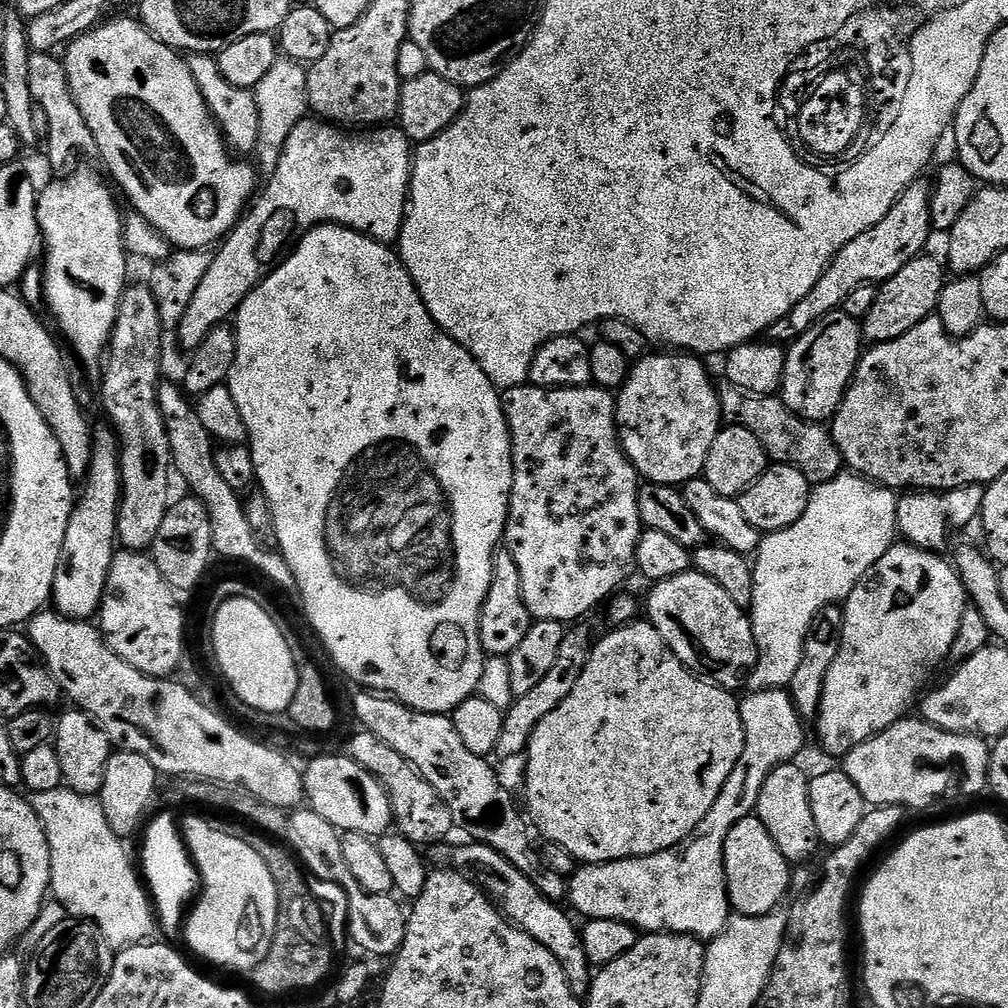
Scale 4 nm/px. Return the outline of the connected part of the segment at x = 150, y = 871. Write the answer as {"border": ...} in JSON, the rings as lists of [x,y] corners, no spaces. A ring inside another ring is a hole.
{"border":[[[160,814],[152,822],[150,820],[143,836],[142,876],[154,905],[159,931],[162,930],[167,935],[165,937],[172,940],[174,939],[172,937],[181,933],[186,912],[186,898],[191,895],[193,897],[199,889],[196,865],[184,845],[178,822],[177,820],[175,822],[172,815]]]}

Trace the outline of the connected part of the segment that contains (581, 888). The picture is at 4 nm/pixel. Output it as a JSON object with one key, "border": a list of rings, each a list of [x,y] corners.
{"border":[[[767,688],[747,695],[740,700],[744,723],[742,758],[730,770],[730,778],[726,778],[722,794],[710,806],[710,814],[698,822],[688,839],[658,854],[577,867],[567,881],[567,899],[584,918],[621,920],[644,934],[680,932],[701,942],[711,942],[727,926],[730,905],[724,877],[726,834],[739,820],[755,813],[766,778],[778,766],[793,763],[804,748],[805,721],[785,689]]]}

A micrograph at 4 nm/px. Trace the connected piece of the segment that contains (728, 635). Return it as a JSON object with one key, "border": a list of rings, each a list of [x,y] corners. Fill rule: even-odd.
{"border":[[[689,570],[674,578],[657,580],[651,588],[648,604],[646,600],[647,619],[656,627],[658,634],[662,634],[666,646],[670,646],[674,655],[687,668],[722,688],[743,689],[758,662],[758,646],[754,642],[754,630],[749,613],[740,608],[738,602],[734,602],[734,598],[730,598],[730,594],[726,594],[726,590],[722,590],[722,586],[718,586],[718,582],[714,582],[714,578],[710,578],[704,572]]]}

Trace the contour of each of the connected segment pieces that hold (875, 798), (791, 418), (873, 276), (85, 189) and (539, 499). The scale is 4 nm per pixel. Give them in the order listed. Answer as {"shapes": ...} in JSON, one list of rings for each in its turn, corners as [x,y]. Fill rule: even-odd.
{"shapes":[[[[922,718],[894,722],[874,738],[854,746],[842,758],[842,770],[858,786],[865,805],[898,804],[905,810],[932,808],[939,796],[961,792],[976,796],[989,787],[990,744],[983,736],[954,734],[926,723]]],[[[727,382],[719,385],[720,410],[728,424],[741,424],[768,452],[769,461],[778,464],[792,464],[806,474],[813,485],[824,484],[827,480],[841,475],[845,467],[842,454],[834,442],[831,431],[823,423],[809,422],[795,416],[784,404],[779,395],[763,396],[750,390],[742,390],[742,386],[734,386]]],[[[924,178],[915,180],[900,195],[898,202],[894,202],[890,214],[886,214],[886,218],[882,218],[878,226],[866,230],[866,234],[858,234],[854,242],[846,242],[846,246],[842,246],[840,253],[828,263],[822,278],[818,278],[814,290],[810,290],[810,294],[806,294],[806,298],[802,298],[802,302],[798,302],[798,306],[790,310],[788,318],[778,318],[778,322],[774,322],[770,336],[775,343],[781,346],[791,345],[794,337],[810,330],[810,326],[814,326],[823,316],[843,309],[846,298],[850,298],[854,290],[867,284],[876,286],[894,278],[894,274],[898,274],[898,270],[902,270],[906,262],[922,255],[927,249],[924,247],[927,246],[928,239],[934,236],[930,218],[932,184],[926,181]]],[[[75,168],[64,174],[69,176],[42,188],[36,202],[36,217],[42,237],[42,260],[44,256],[44,300],[64,331],[63,339],[68,339],[73,350],[80,355],[81,362],[85,364],[83,367],[99,369],[105,363],[108,345],[112,343],[112,331],[118,318],[120,299],[130,284],[130,253],[124,247],[125,221],[122,216],[120,220],[120,208],[116,205],[117,193],[113,185],[92,168]]],[[[525,382],[500,392],[512,439],[512,495],[503,543],[518,566],[522,598],[533,621],[557,620],[568,626],[603,605],[636,566],[642,523],[639,492],[642,477],[624,453],[616,430],[616,396],[595,384],[577,388],[540,388]]]]}

